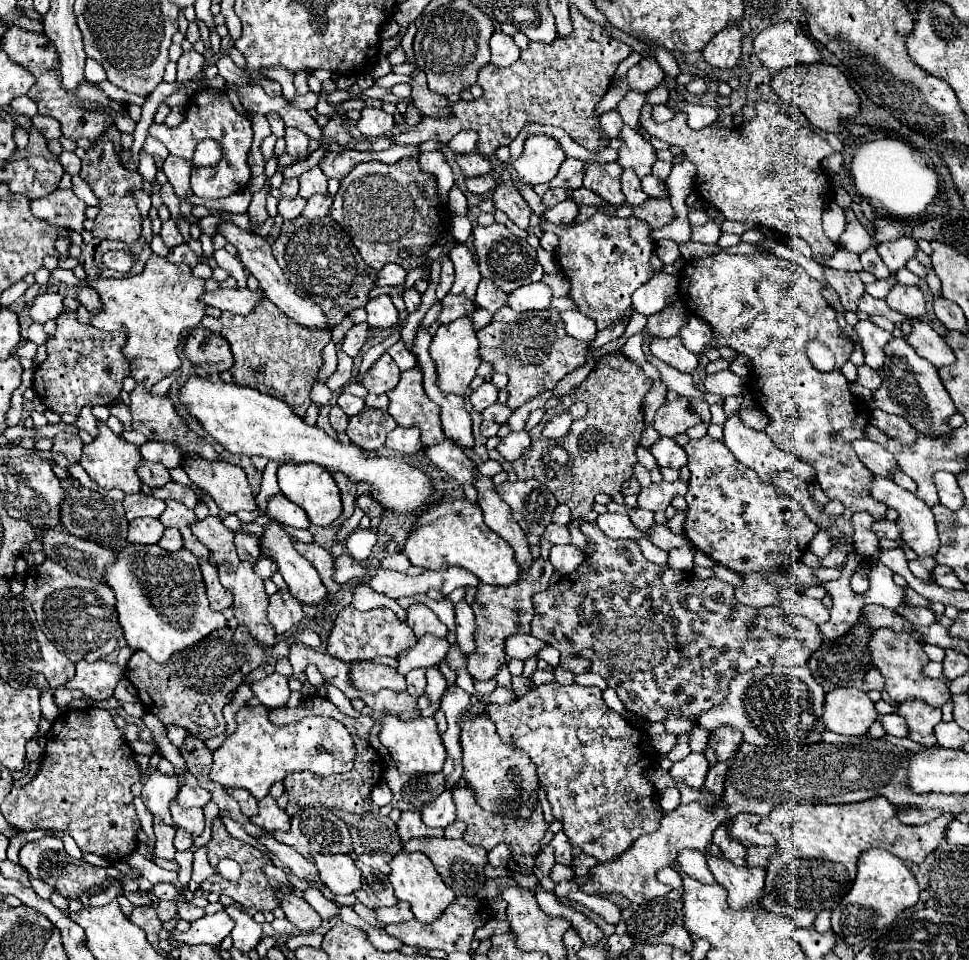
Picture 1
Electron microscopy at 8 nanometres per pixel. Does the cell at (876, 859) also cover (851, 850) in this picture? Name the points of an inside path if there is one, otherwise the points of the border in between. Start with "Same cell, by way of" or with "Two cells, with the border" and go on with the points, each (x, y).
Two cells, with the border (832, 909), (837, 906), (840, 897), (849, 892), (850, 887), (853, 886), (858, 870), (858, 861), (864, 851), (873, 848), (883, 849), (905, 862)

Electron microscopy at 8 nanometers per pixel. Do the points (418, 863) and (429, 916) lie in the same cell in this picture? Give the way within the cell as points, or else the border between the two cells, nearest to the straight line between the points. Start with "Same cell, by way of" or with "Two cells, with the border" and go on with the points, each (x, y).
Same cell, by way of (426, 913)

